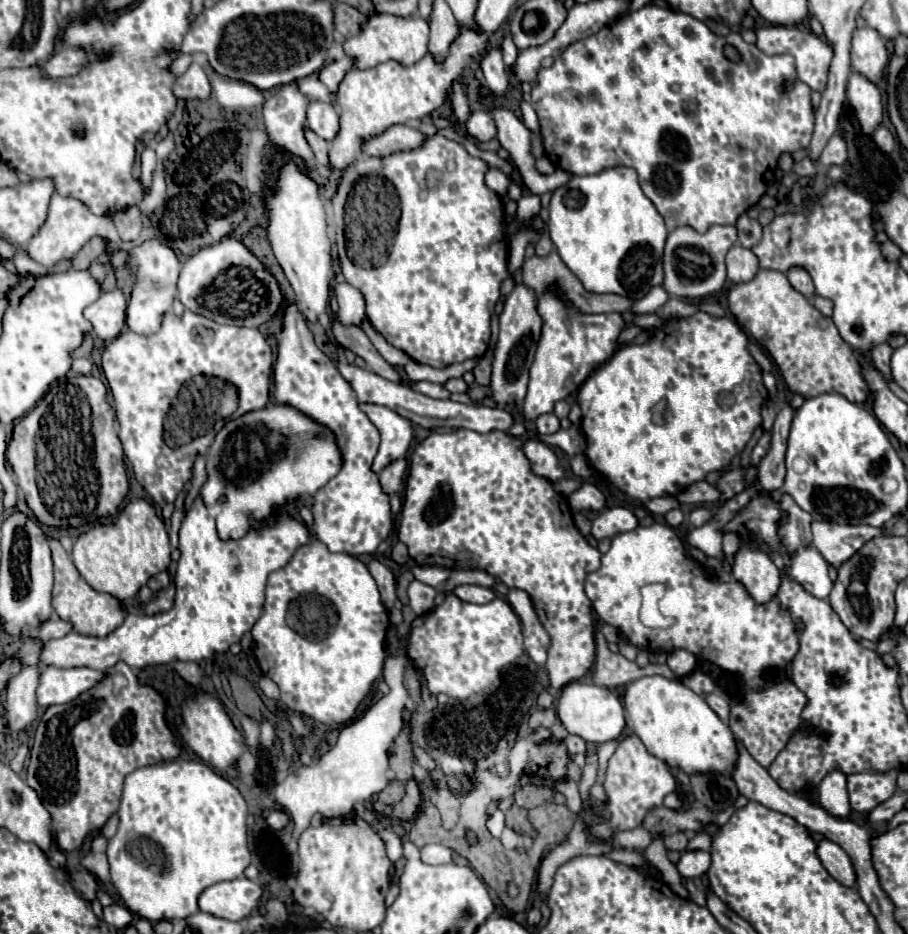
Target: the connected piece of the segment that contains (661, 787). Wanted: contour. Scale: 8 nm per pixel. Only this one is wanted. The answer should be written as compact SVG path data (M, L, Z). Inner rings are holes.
M626 735L614 755L608 761L606 767L606 779L604 779L604 791L608 797L608 803L604 807L602 819L598 823L592 823L588 831L600 839L600 841L612 841L616 833L628 831L638 827L646 813L654 807L660 807L664 797L672 791L672 779L676 779L666 763L650 755L644 747L644 743L636 735Z

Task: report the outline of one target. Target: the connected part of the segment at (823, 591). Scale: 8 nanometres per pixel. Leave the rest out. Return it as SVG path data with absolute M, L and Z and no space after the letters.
M800 547L790 555L790 575L814 597L828 599L832 591L832 579L828 577L828 563L812 547Z

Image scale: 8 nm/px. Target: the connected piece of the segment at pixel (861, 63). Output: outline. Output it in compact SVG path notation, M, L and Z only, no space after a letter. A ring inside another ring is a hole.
M864 27L854 31L852 49L850 49L850 65L852 71L872 79L872 83L880 83L884 79L884 69L888 65L888 49L878 31Z

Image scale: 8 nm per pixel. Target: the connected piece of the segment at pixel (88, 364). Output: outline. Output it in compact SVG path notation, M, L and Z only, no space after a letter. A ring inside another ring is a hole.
M88 357L74 359L70 369L72 369L72 373L76 373L76 375L90 375L90 371L92 371L92 361L90 361Z

